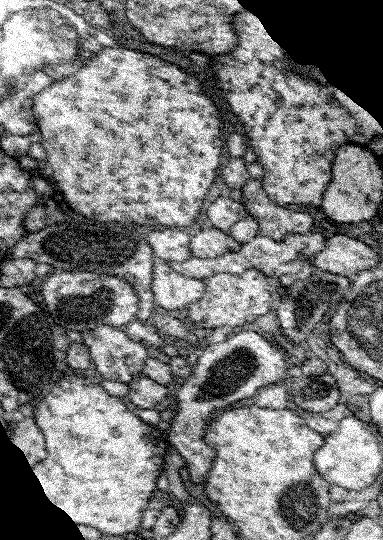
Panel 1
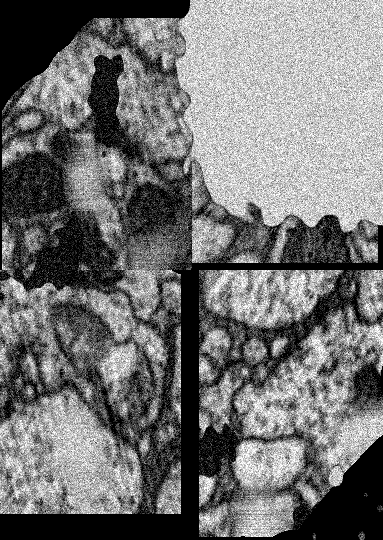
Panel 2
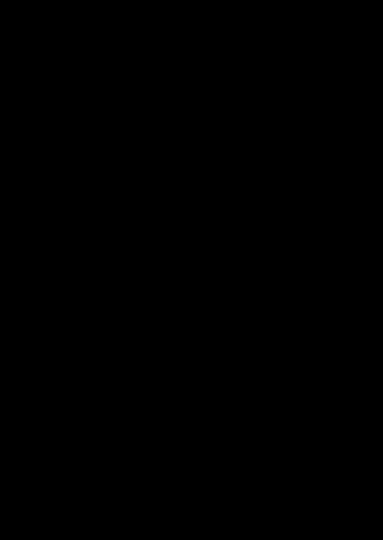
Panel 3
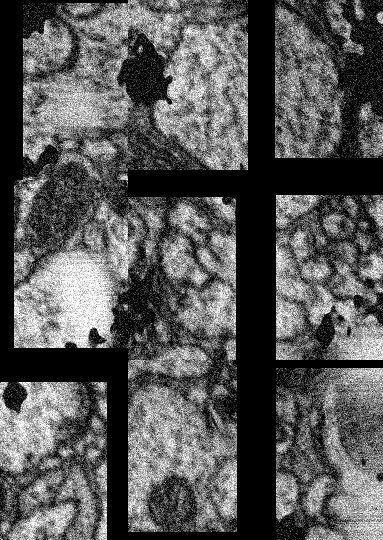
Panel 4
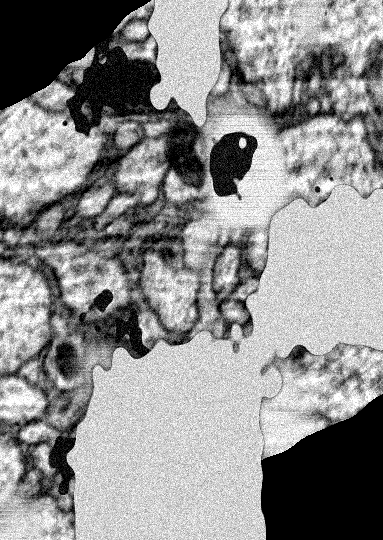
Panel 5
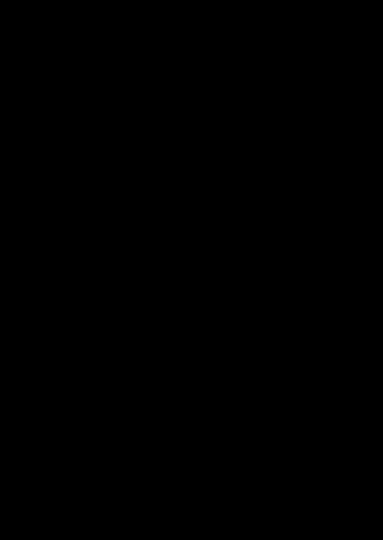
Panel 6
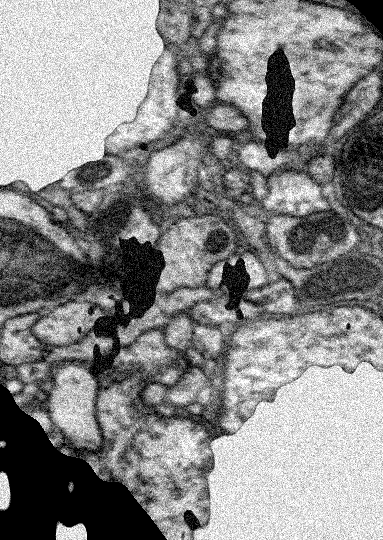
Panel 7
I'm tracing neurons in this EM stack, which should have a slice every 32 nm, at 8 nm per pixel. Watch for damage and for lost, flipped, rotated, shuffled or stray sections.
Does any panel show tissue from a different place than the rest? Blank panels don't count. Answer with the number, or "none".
none

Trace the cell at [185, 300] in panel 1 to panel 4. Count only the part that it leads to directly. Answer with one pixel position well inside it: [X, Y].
[179, 264]

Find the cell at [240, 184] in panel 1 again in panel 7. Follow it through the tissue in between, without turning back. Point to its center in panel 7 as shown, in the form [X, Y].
[183, 394]

